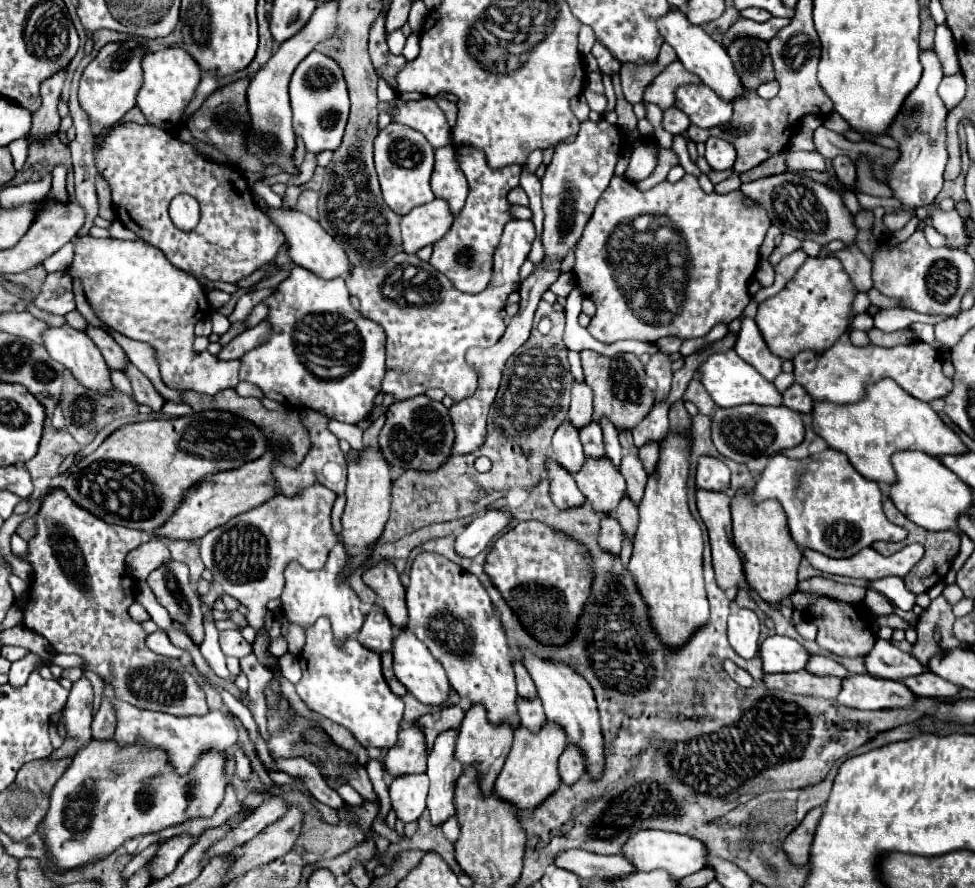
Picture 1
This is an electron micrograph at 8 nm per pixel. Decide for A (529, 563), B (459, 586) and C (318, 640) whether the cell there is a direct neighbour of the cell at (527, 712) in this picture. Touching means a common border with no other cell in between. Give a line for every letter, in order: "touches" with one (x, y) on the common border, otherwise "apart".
A: apart
B: touches (516, 710)
C: apart

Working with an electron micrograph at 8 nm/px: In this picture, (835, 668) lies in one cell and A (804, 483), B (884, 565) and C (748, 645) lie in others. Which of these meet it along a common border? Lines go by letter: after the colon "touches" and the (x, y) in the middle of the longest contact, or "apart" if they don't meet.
A: apart
B: apart
C: apart

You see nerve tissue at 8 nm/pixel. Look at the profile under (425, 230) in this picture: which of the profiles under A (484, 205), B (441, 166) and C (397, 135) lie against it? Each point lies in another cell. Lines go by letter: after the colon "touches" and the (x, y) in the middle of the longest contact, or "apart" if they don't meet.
A: touches (446, 232)
B: touches (448, 204)
C: touches (418, 206)

